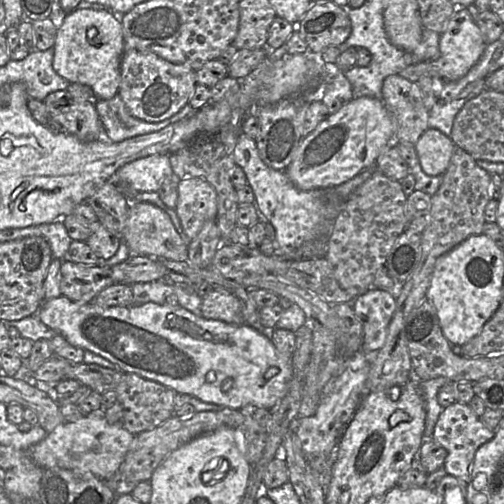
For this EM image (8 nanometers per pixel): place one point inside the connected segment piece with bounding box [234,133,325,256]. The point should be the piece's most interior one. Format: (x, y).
(295, 214)

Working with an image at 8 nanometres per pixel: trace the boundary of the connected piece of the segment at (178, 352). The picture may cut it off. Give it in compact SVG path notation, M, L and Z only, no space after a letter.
M60 295L45 300L38 318L63 336L72 346L89 350L119 366L124 373L134 373L199 400L240 410L247 404L272 409L285 396L292 377L291 360L281 359L271 339L247 324L229 324L206 319L178 306L147 302L130 306L103 307L77 303Z

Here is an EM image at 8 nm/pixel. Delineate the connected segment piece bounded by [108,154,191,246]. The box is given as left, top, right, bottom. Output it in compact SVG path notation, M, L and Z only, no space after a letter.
M153 154L123 165L108 181L115 185L120 181L138 191L138 194L131 199L130 203L148 202L165 211L170 216L177 232L189 246L191 241L183 233L175 208L166 206L157 193L165 178L172 173L169 154Z

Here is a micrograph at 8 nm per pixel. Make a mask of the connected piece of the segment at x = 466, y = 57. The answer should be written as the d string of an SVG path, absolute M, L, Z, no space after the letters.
M458 7L440 34L437 66L443 81L462 78L481 58L486 43L466 7Z

